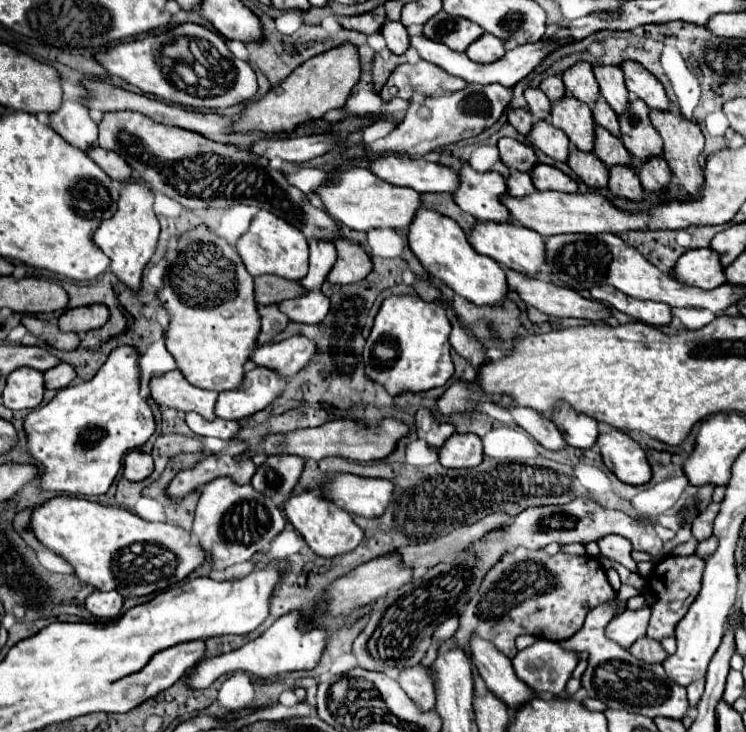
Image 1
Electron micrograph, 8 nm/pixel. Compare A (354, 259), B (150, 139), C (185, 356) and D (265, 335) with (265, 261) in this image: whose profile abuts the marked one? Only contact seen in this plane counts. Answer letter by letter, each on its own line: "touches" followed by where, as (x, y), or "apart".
A: apart
B: touches (285, 221)
C: touches (243, 263)
D: apart

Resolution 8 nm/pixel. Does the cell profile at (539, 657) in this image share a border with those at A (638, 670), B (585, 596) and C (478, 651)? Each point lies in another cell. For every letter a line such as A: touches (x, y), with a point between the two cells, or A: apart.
A: touches (567, 648)
B: touches (551, 640)
C: touches (520, 678)

